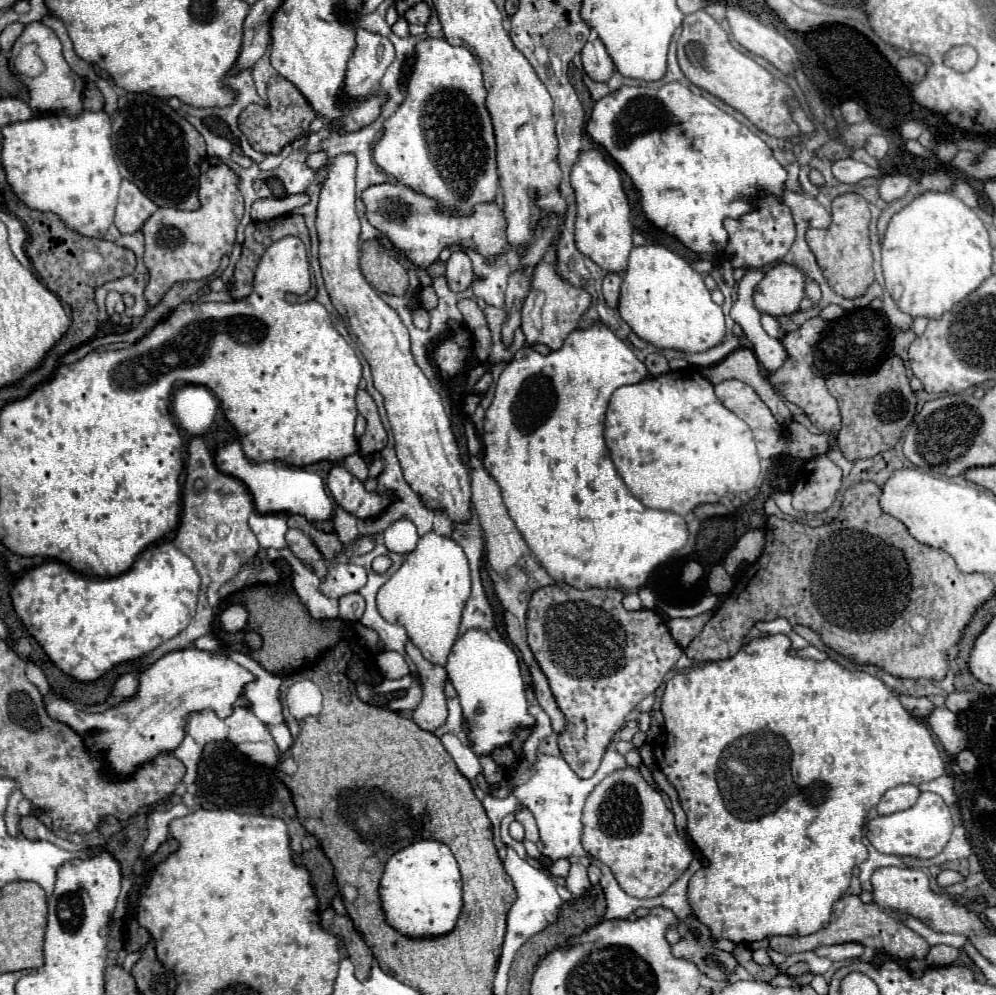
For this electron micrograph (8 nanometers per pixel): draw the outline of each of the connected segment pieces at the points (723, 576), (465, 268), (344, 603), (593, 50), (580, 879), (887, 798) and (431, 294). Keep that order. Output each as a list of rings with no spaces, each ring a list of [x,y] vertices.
[[[714,566],[708,576],[706,576],[706,582],[708,582],[708,588],[712,594],[718,594],[718,596],[724,596],[730,592],[730,576],[726,574],[726,570],[722,566]]]
[[[452,252],[450,260],[446,262],[446,278],[452,292],[464,292],[466,288],[470,288],[474,272],[472,262],[464,252]]]
[[[346,594],[340,598],[340,618],[358,622],[364,614],[364,598],[360,594]]]
[[[600,38],[588,40],[586,46],[582,48],[582,66],[584,66],[584,72],[596,82],[606,82],[610,78],[614,70],[614,62],[608,56]]]
[[[572,864],[570,874],[566,876],[566,888],[572,892],[572,896],[582,896],[590,888],[590,880],[586,874],[586,866]]]
[[[902,784],[896,786],[892,790],[888,790],[880,804],[878,804],[878,814],[894,814],[894,812],[902,812],[908,810],[910,806],[916,804],[916,798],[920,796],[920,788],[914,784]]]
[[[424,286],[424,288],[420,288],[418,300],[420,300],[420,306],[424,306],[426,310],[434,308],[434,306],[438,304],[438,296],[436,296],[436,292],[434,292],[434,286]]]

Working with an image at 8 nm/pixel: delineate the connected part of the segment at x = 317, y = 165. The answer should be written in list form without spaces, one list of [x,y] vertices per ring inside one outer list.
[[[324,150],[312,152],[312,154],[308,154],[308,158],[306,158],[306,166],[312,168],[312,170],[320,170],[320,168],[324,168],[326,164],[328,164],[328,154],[326,154]]]

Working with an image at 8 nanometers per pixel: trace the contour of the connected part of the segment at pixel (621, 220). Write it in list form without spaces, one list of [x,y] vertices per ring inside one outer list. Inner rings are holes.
[[[590,148],[580,152],[576,164],[572,166],[570,182],[576,196],[576,248],[592,258],[606,272],[624,272],[628,264],[628,254],[632,250],[632,224],[630,224],[630,204],[622,190],[622,180],[618,168],[598,150]]]

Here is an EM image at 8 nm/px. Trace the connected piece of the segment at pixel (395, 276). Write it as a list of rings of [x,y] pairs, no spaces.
[[[374,238],[362,244],[360,268],[368,284],[384,294],[404,296],[408,290],[408,274],[398,260]]]

